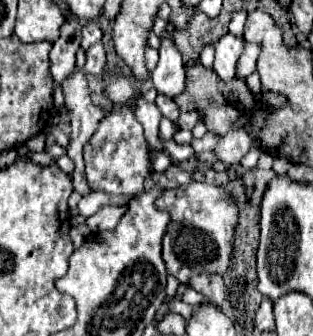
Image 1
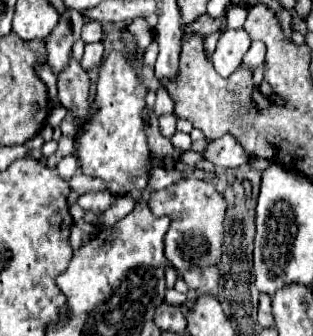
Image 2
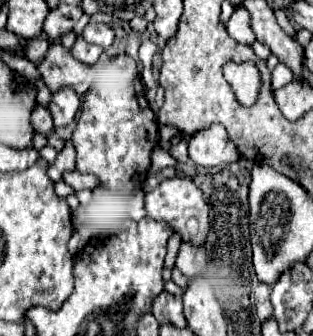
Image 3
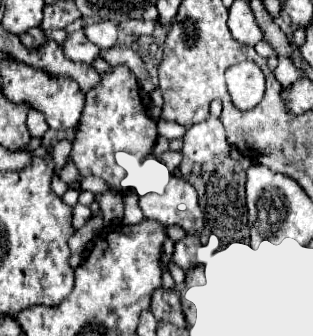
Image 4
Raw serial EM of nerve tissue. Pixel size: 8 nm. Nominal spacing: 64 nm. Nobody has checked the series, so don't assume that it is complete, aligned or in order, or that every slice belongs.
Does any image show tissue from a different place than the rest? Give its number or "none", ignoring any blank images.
none

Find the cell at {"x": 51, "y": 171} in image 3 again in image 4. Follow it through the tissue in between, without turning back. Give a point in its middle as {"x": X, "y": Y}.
{"x": 70, "y": 175}

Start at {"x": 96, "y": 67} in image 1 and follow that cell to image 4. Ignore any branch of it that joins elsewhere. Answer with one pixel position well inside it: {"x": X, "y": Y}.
{"x": 77, "y": 47}

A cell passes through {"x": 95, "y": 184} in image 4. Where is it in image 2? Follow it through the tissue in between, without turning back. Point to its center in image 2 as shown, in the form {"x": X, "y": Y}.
{"x": 69, "y": 167}

